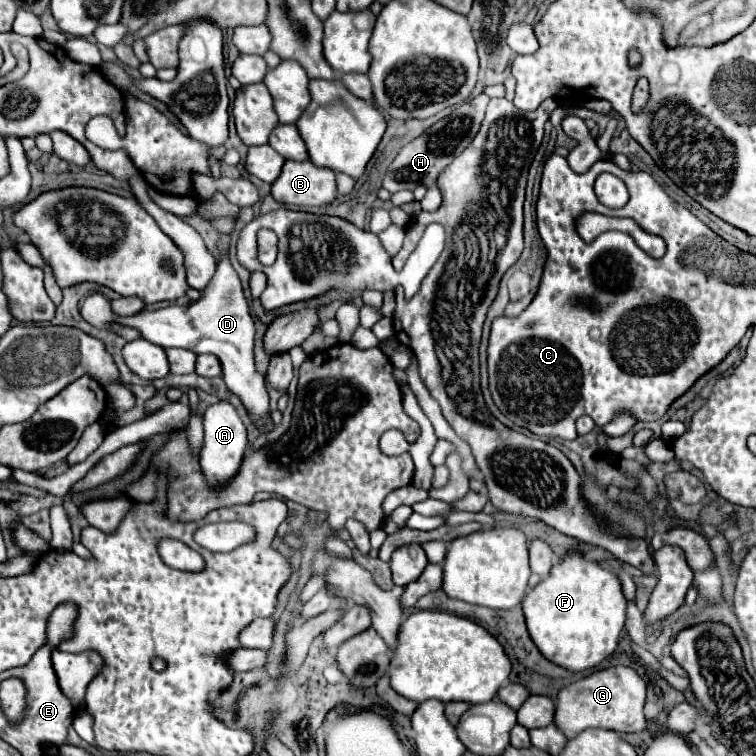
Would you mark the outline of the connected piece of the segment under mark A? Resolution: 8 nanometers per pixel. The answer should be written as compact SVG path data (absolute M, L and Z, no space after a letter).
M218 401L216 405L208 407L204 413L204 447L200 451L200 465L210 485L222 485L228 477L236 473L240 461L246 451L246 425L242 423L240 415L236 413L234 405L228 401Z

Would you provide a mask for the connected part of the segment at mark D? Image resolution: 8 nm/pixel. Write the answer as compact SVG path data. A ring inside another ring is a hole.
M224 257L218 263L218 269L208 283L208 287L202 291L200 299L190 303L190 305L168 305L162 309L144 309L136 315L122 317L112 311L110 299L106 299L100 293L92 293L86 297L82 309L80 309L84 321L88 321L96 329L110 329L110 325L120 325L120 327L132 327L140 333L142 339L156 343L164 349L168 347L184 347L192 349L194 353L212 353L220 359L222 369L224 369L224 381L228 389L238 395L252 419L254 425L262 425L270 417L268 409L268 391L264 387L264 375L256 371L254 365L254 319L250 315L248 301L242 291L240 277L236 275L234 267L230 261Z

